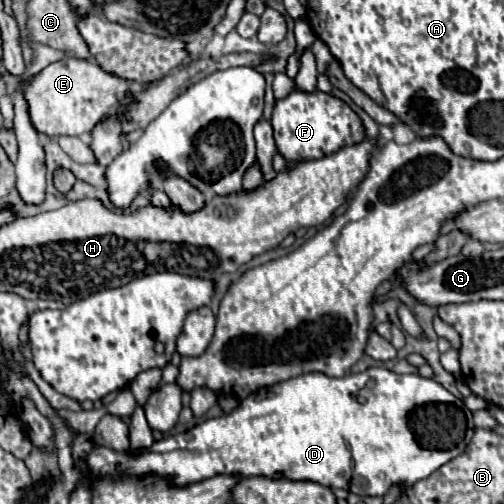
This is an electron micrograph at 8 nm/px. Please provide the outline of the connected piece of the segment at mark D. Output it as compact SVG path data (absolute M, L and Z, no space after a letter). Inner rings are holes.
M370 367L362 373L350 373L346 377L326 377L324 373L306 373L306 375L300 375L300 377L294 377L294 379L288 379L288 381L282 381L282 383L276 383L272 387L266 387L266 389L260 389L260 393L256 395L250 395L246 397L238 409L234 409L232 413L228 415L222 415L222 417L216 417L216 419L208 419L200 425L196 425L194 429L186 431L186 433L180 433L180 435L172 435L168 439L162 439L162 441L156 441L152 447L148 449L140 449L140 451L124 451L124 453L116 453L108 447L94 447L90 457L88 457L88 465L92 469L92 477L100 477L100 475L118 475L118 473L126 473L126 475L148 475L148 473L156 473L156 475L162 475L162 477L168 477L174 485L188 485L188 483L196 483L196 481L202 481L202 479L208 479L208 477L214 477L214 475L246 475L246 477L252 477L252 475L264 475L264 477L278 477L278 475L284 475L288 479L294 479L294 481L300 481L300 479L308 479L308 481L316 481L320 485L326 485L326 487L332 487L332 489L346 489L346 491L352 491L356 495L384 495L392 485L412 485L416 483L418 479L426 479L430 473L434 473L440 465L448 463L450 459L454 459L456 455L464 453L466 445L470 441L473 435L474 424L472 419L472 412L464 407L462 399L454 397L448 389L444 389L438 381L434 379L426 379L426 377L420 377L420 375L396 375L394 371L388 371L384 367ZM410 413L412 413L412 429L416 429L416 437L420 437L420 445L424 445L424 449L418 445L416 437L414 437L414 431L410 429L408 425L408 419L410 419Z

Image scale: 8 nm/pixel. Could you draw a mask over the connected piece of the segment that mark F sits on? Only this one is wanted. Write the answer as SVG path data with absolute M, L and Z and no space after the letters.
M294 89L288 97L278 99L274 105L274 141L280 155L290 161L320 159L324 155L336 153L346 145L356 145L364 139L364 125L360 117L338 97L322 91L298 91Z

